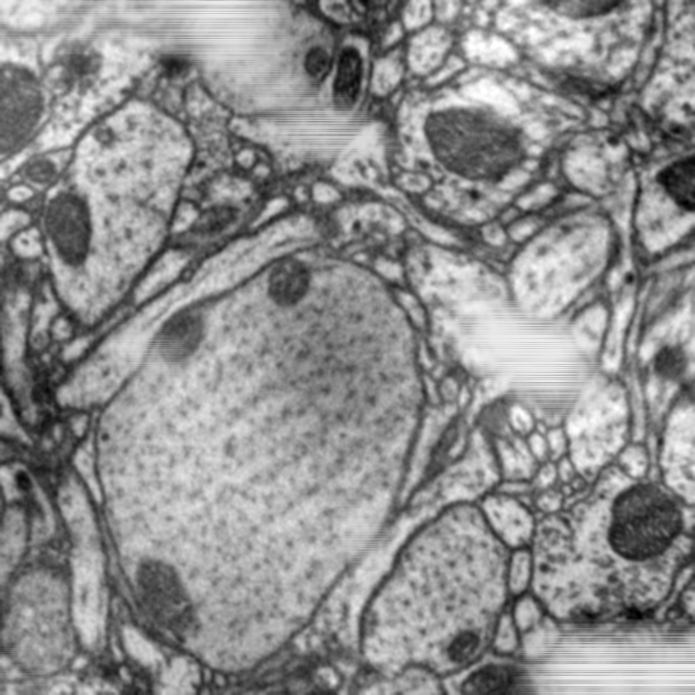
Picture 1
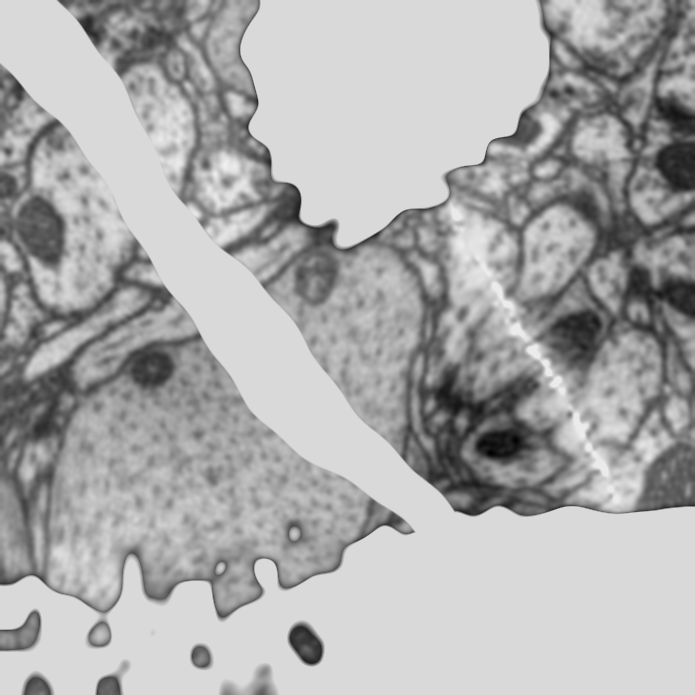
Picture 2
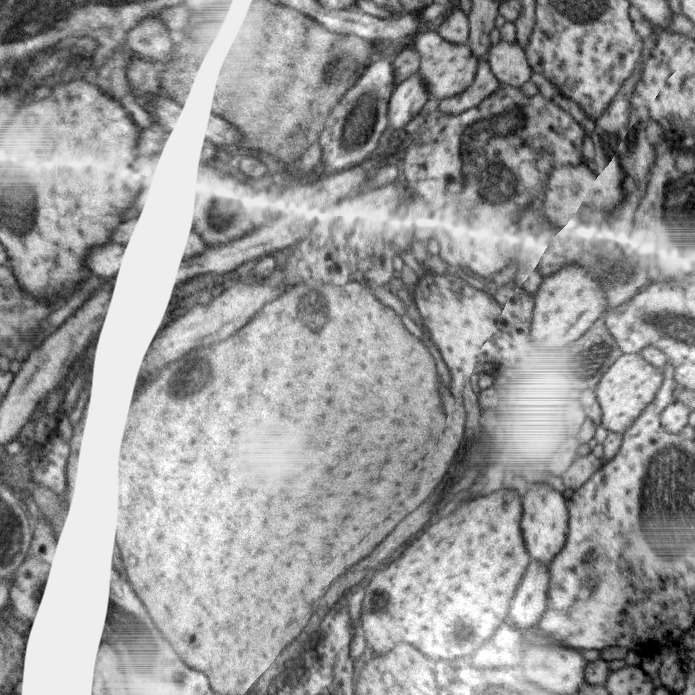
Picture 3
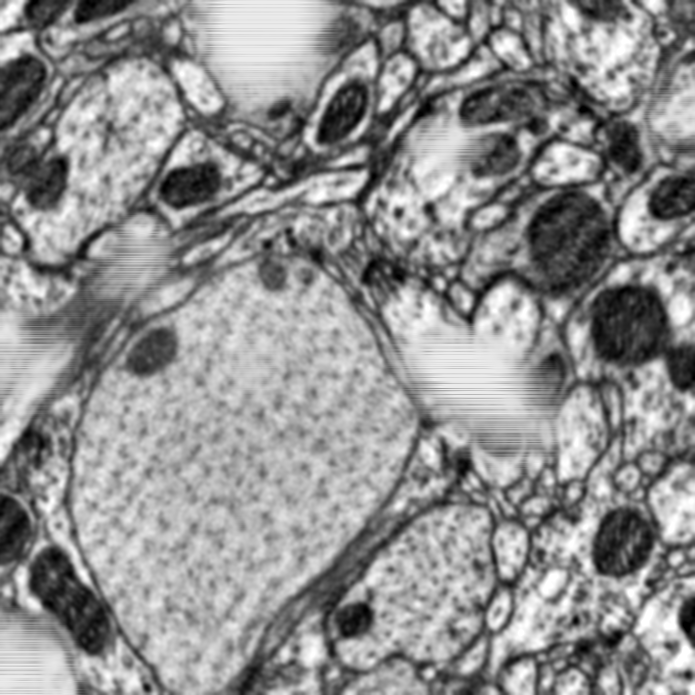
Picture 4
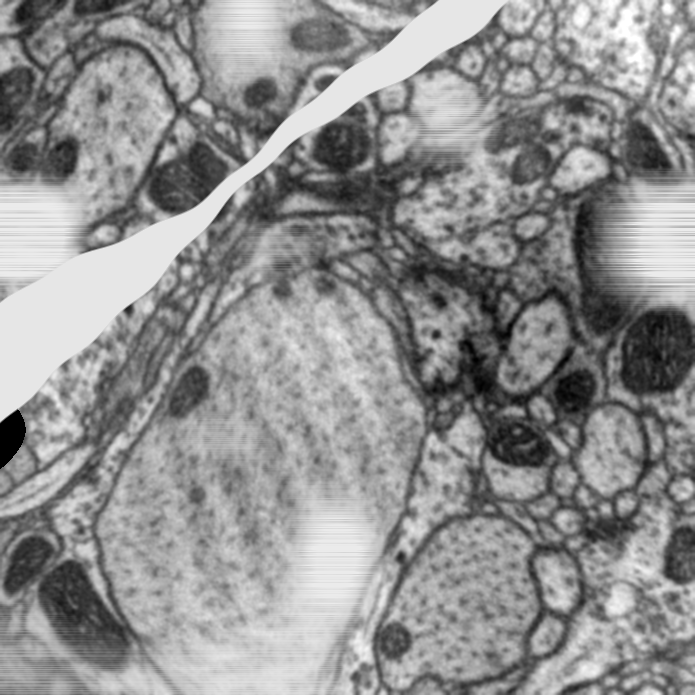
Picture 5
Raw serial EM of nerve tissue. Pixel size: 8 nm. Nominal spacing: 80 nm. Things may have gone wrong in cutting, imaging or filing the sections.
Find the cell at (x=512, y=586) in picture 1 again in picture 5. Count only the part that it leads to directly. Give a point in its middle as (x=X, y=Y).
(x=545, y=638)

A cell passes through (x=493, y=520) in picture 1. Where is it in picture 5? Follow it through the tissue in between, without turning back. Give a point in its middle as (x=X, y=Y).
(x=555, y=569)

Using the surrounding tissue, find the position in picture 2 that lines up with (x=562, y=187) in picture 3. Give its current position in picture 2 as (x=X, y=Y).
(x=581, y=130)

